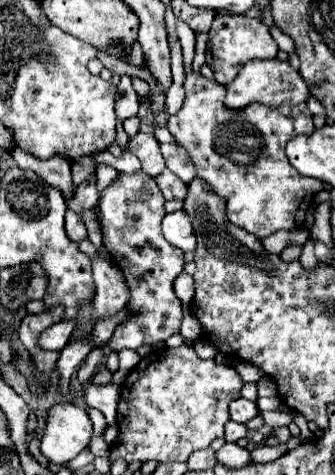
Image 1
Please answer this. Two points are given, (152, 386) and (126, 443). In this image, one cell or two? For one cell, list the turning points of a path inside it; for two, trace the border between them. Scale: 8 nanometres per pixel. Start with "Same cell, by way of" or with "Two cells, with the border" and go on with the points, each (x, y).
Same cell, by way of (168, 417), (145, 438)

